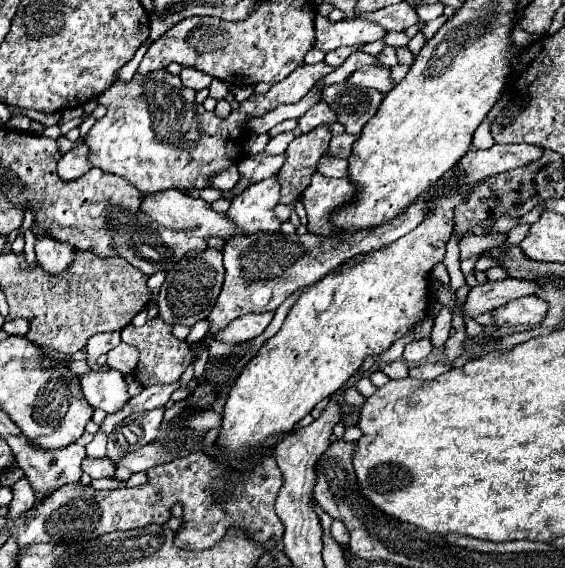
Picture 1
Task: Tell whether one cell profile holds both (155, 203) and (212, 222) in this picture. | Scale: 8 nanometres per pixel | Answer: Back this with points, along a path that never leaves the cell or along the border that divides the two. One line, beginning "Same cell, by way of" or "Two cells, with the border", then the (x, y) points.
Same cell, by way of (183, 212)

